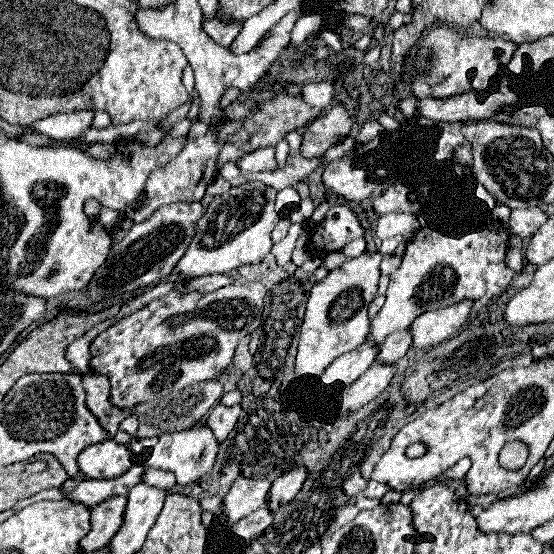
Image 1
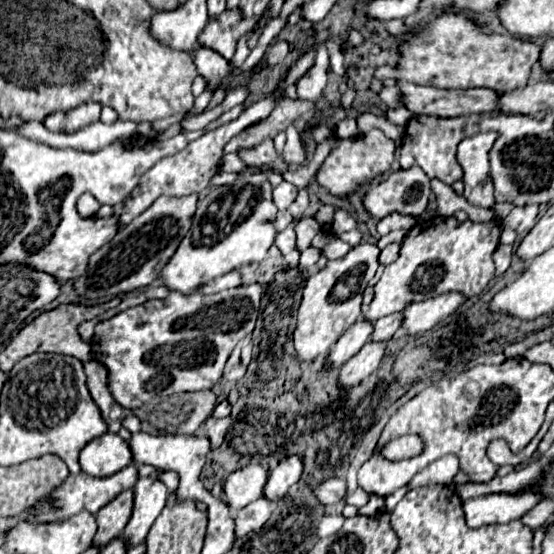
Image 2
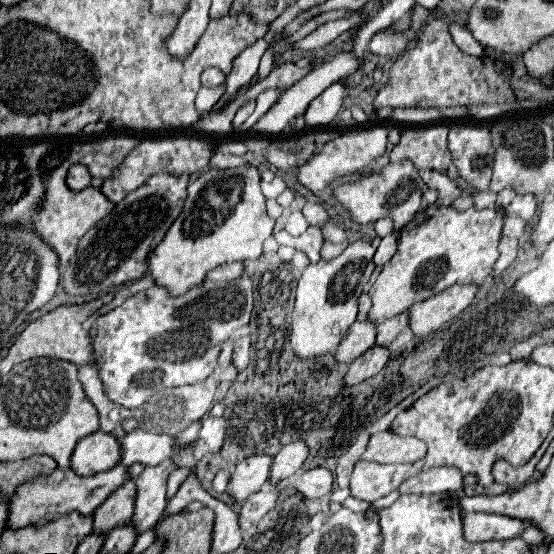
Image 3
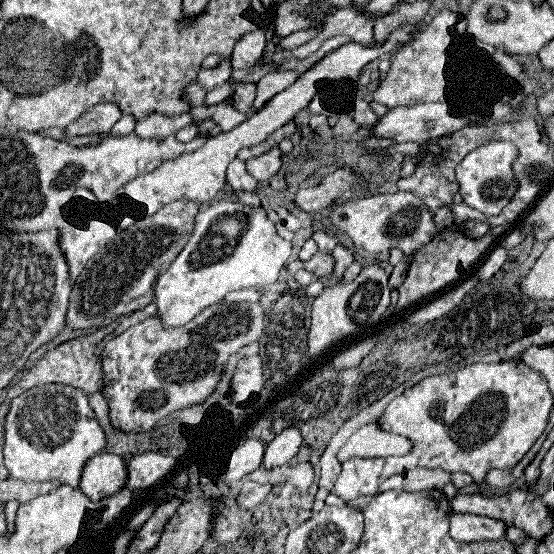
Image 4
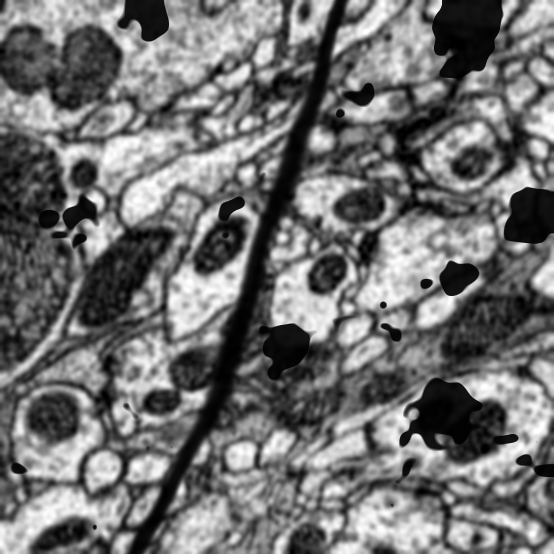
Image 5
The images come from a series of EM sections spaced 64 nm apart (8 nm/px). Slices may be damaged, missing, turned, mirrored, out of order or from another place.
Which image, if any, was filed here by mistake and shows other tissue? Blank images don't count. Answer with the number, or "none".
none

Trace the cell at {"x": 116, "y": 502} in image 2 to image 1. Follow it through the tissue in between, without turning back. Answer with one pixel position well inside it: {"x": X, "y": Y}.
{"x": 107, "y": 519}

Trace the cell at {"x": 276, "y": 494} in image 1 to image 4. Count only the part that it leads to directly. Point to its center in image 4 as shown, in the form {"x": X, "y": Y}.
{"x": 281, "y": 450}

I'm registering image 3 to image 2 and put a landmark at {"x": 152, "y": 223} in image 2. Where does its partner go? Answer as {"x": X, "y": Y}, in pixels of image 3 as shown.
{"x": 147, "y": 202}

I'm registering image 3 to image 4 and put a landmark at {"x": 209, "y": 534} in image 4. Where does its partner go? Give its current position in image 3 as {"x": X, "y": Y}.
{"x": 219, "y": 540}

